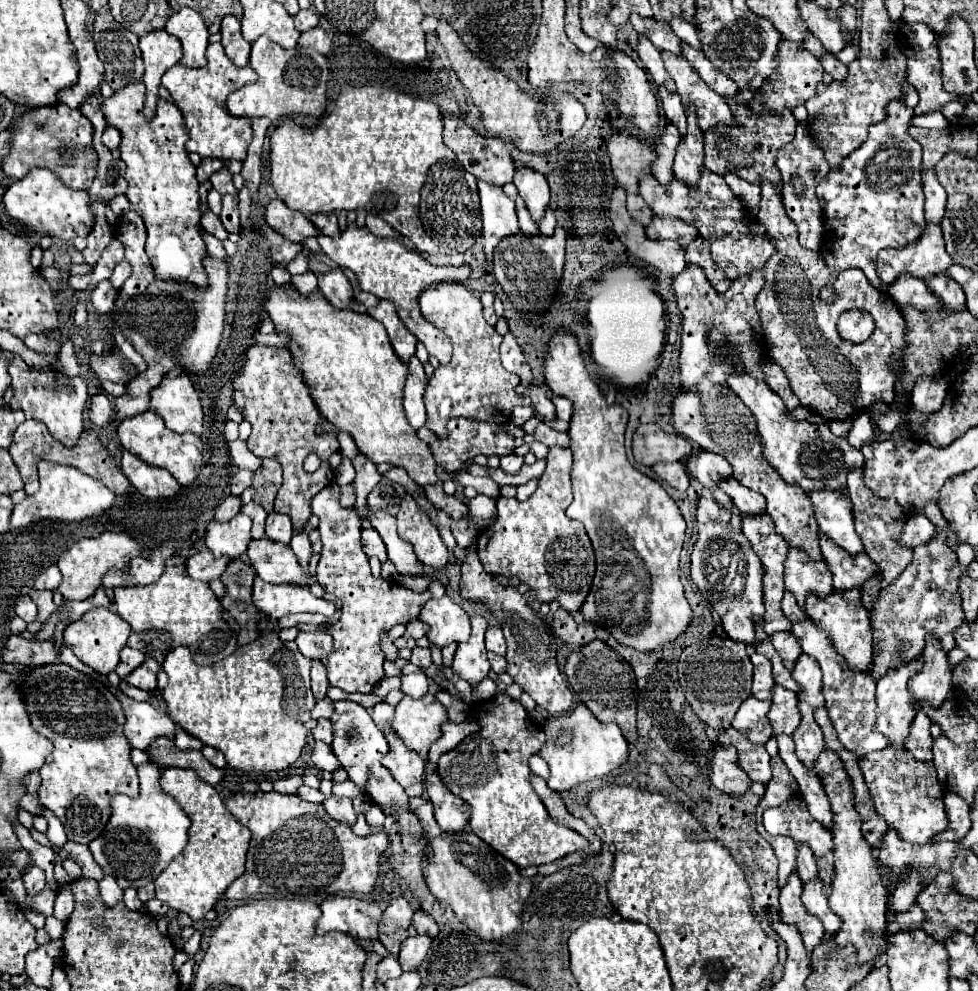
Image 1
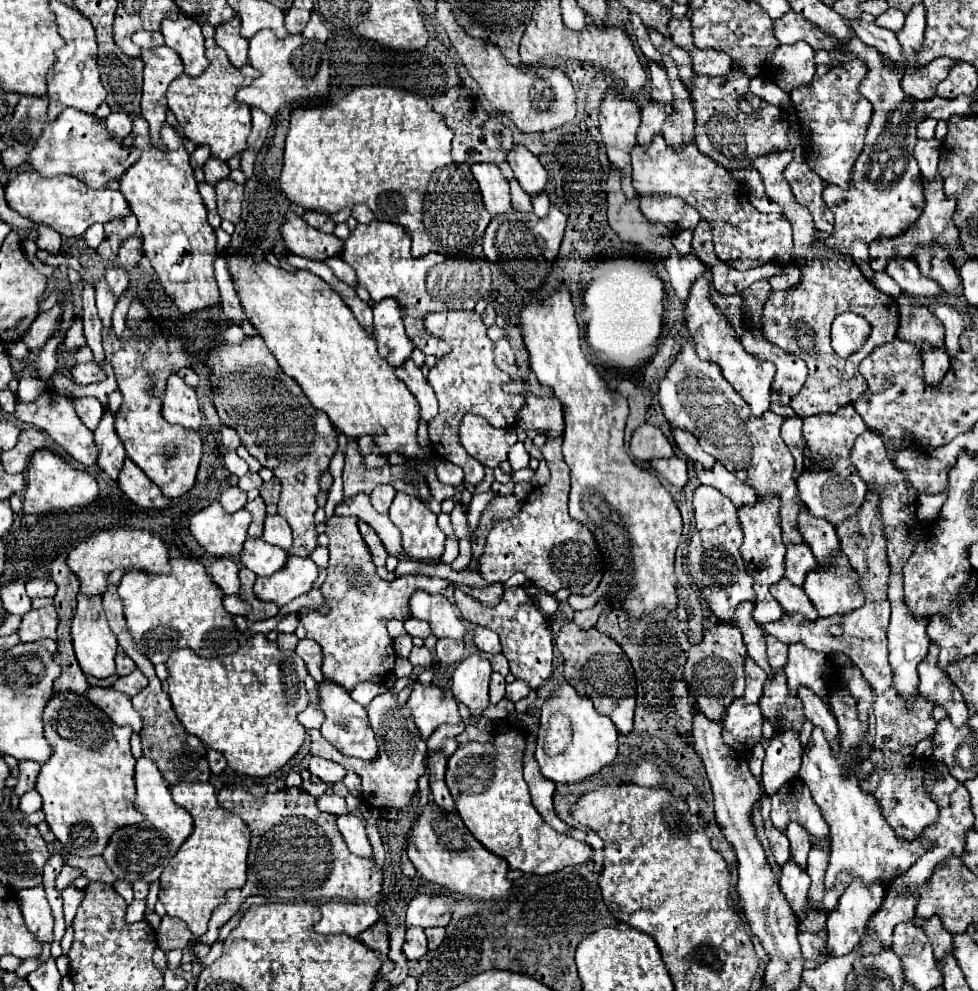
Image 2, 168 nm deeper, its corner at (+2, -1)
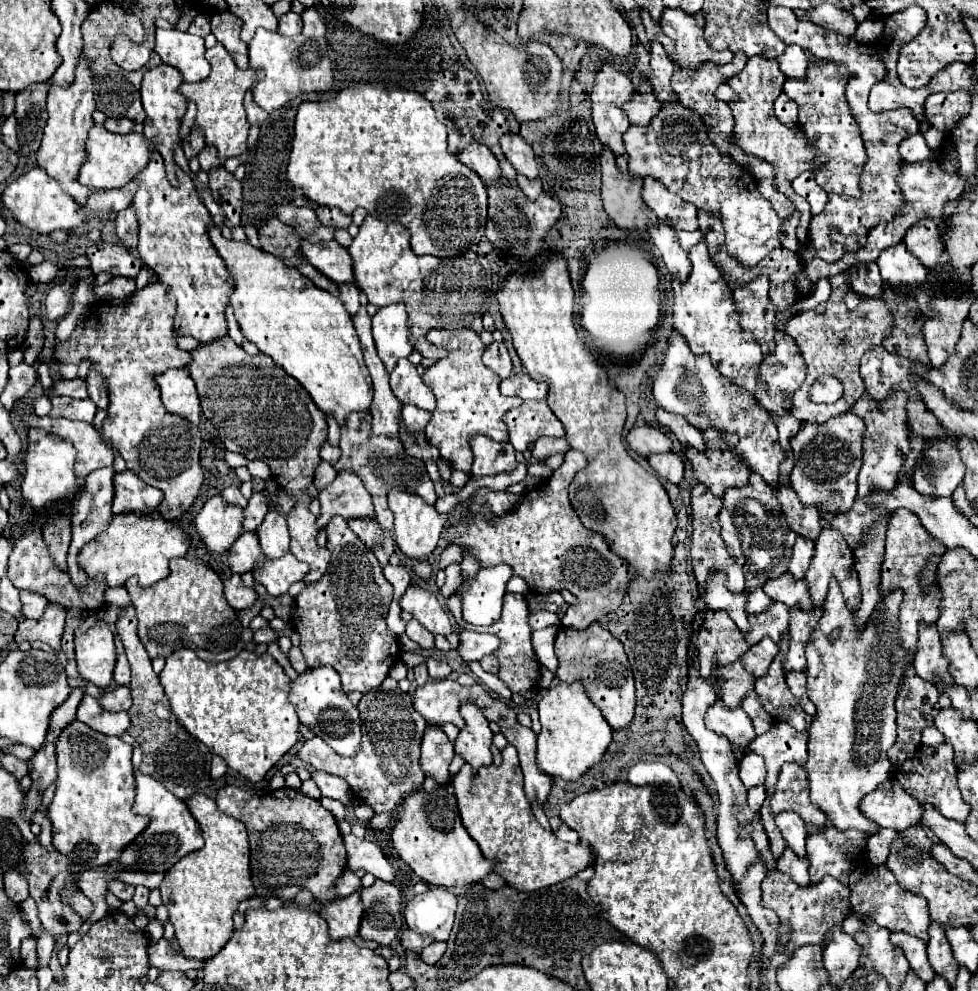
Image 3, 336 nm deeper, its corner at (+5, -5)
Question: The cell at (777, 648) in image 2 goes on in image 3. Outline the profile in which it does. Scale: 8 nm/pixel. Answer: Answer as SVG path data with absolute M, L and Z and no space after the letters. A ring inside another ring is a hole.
M761 639L757 645L753 645L745 655L741 655L741 663L743 667L755 675L755 677L761 677L767 673L771 661L777 657L779 653L779 645L773 643L773 639Z

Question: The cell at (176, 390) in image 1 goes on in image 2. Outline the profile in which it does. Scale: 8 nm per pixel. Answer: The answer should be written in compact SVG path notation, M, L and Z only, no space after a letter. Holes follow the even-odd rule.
M178 375L168 377L162 415L168 423L174 423L174 425L182 425L188 429L200 427L202 411L196 399L196 391L190 385L186 385Z

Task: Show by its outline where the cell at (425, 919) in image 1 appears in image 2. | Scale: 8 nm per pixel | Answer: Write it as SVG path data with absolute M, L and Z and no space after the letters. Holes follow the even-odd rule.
M432 927L432 929L428 929L426 931L426 935L428 935L428 949L432 951L434 947L440 947L440 943L444 941L444 929L442 927Z

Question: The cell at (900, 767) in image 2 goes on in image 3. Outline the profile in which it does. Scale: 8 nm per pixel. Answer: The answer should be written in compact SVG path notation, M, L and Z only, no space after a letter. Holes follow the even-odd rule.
M895 777L887 779L877 787L877 791L861 799L861 811L869 819L877 821L879 827L889 827L895 831L907 831L921 821L923 807L913 799Z

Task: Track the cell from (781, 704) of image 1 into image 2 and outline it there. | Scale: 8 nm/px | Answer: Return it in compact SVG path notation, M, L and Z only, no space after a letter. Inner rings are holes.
M776 671L772 679L766 679L764 683L764 695L760 697L760 709L762 715L774 723L778 731L782 729L796 729L804 725L804 711L798 697L790 695L786 685L784 671Z

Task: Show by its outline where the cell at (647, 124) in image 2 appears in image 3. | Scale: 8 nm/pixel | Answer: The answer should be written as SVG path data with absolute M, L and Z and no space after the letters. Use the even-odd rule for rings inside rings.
M645 81L639 91L633 95L633 99L629 103L625 103L625 113L629 117L631 125L639 125L639 127L647 127L651 123L651 119L659 113L661 105L655 97L655 93L651 91L651 83Z

